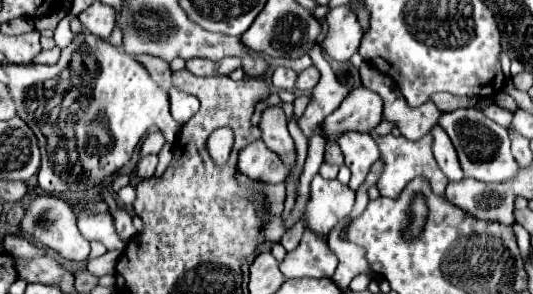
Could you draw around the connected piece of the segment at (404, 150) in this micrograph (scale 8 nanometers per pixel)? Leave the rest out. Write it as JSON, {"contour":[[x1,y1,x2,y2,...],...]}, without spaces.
{"contour":[[427,133,425,137,421,137,419,141,409,141,405,137,393,137,393,135,385,135,385,137,377,137,375,139,381,151,381,161,383,161,383,173,377,179,377,189,381,195,389,197,389,199,397,199,399,193,405,189,405,185,415,179,415,177,425,177,433,189,435,195,445,197,445,187,447,187,447,177,441,173,439,165,435,163,435,157,431,153,431,145,433,145,433,137,431,133]]}

